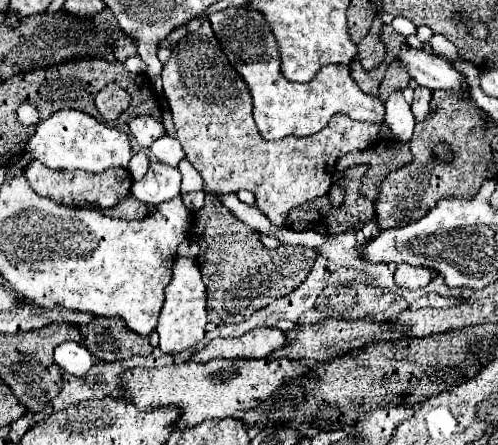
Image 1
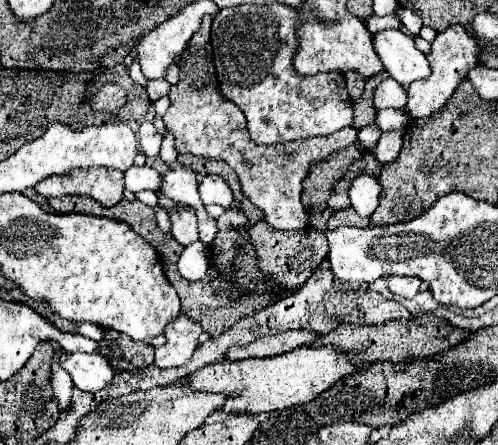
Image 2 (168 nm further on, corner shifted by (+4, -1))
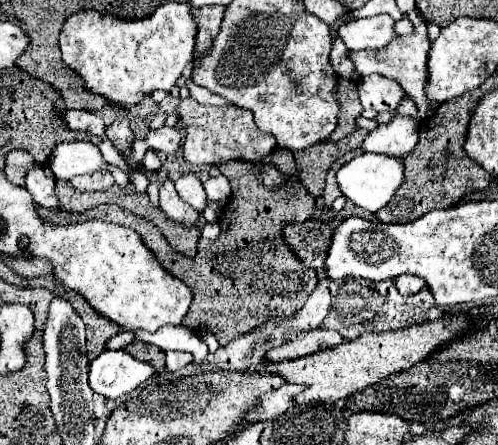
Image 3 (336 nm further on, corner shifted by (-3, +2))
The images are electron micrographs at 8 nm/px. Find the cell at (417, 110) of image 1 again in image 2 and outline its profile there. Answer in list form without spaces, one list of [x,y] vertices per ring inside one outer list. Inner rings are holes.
[[[456,23],[448,29],[444,29],[444,33],[440,31],[436,35],[436,39],[432,41],[430,53],[426,53],[426,59],[432,69],[430,77],[418,79],[418,81],[410,83],[410,87],[408,87],[408,109],[410,109],[412,117],[428,117],[434,111],[440,111],[446,105],[446,101],[452,97],[452,93],[456,91],[458,83],[462,79],[466,79],[466,75],[472,67],[478,65],[478,57],[480,57],[478,39],[474,35],[470,35],[464,25]]]

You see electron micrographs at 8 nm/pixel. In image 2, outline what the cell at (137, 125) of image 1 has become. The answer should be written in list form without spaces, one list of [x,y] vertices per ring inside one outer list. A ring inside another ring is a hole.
[[[144,121],[138,131],[138,143],[140,143],[140,149],[146,157],[158,157],[162,135],[154,129],[154,125],[150,121]]]

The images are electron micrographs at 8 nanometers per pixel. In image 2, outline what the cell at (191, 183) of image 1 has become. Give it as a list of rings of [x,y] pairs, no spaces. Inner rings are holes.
[[[164,133],[164,141],[162,141],[162,151],[160,157],[164,163],[174,163],[176,161],[176,147],[174,147],[174,139],[172,133]]]

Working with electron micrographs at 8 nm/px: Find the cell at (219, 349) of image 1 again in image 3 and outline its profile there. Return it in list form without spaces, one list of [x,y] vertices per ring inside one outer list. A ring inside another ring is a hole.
[[[317,328],[317,330],[309,330],[309,332],[299,332],[293,340],[285,342],[283,346],[269,350],[265,354],[265,358],[269,362],[293,360],[293,358],[307,356],[307,354],[313,354],[313,352],[319,352],[319,350],[325,350],[325,348],[333,348],[341,342],[343,342],[343,338],[341,338],[339,332]]]

